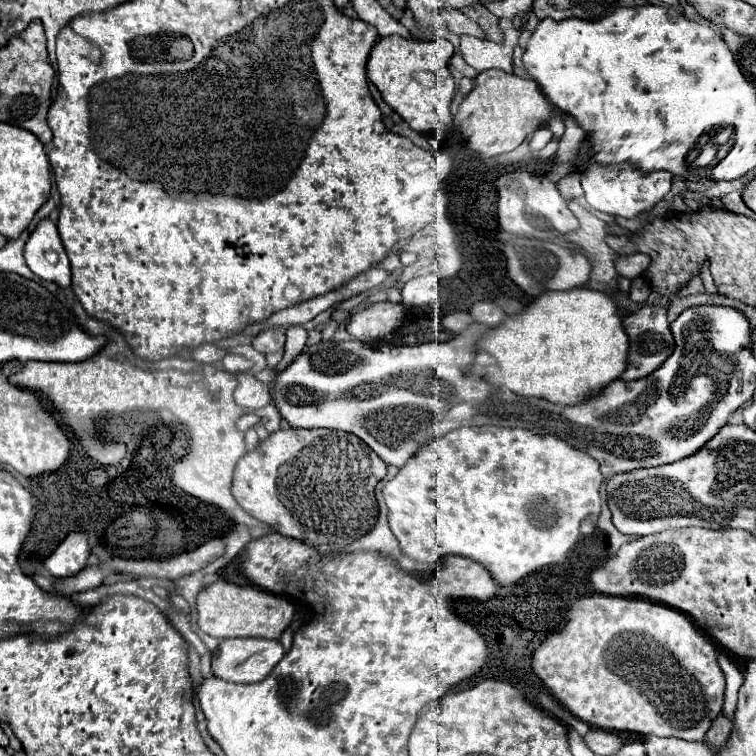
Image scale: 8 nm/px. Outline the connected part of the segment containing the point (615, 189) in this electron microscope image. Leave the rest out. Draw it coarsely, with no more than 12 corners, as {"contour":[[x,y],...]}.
{"contour":[[590,165],[590,207],[634,219],[670,193],[670,173]]}

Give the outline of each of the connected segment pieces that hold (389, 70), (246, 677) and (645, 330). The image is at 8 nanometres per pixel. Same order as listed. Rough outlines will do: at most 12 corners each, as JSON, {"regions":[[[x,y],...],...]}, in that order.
{"regions":[[[382,37],[368,79],[418,133],[452,125],[448,39]],[[229,638],[212,653],[216,677],[258,683],[284,657],[280,641]],[[644,305],[624,319],[624,381],[654,373],[676,341],[668,309]]]}

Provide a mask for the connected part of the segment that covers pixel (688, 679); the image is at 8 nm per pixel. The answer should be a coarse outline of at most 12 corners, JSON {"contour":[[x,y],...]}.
{"contour":[[592,593],[532,669],[590,725],[700,741],[724,703],[682,611]]}

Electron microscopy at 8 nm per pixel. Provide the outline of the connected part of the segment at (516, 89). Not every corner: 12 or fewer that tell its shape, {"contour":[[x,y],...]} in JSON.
{"contour":[[478,73],[454,125],[480,157],[516,149],[554,107],[536,81]]}

